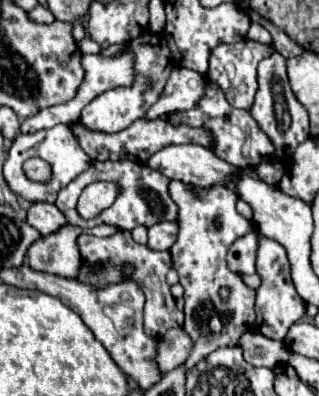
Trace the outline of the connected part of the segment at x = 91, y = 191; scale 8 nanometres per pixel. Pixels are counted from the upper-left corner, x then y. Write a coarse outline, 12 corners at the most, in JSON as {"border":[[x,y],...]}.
{"border":[[90,183],[78,199],[84,219],[114,203],[114,183]]}

